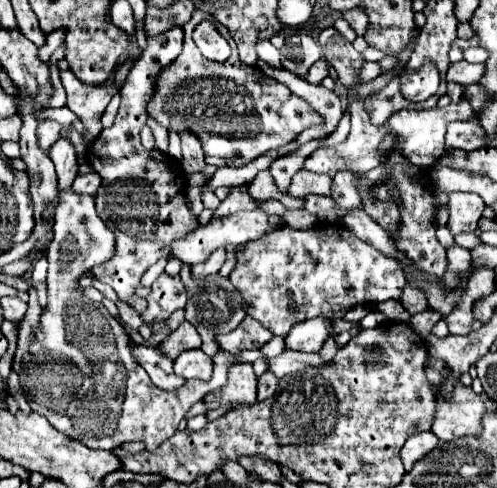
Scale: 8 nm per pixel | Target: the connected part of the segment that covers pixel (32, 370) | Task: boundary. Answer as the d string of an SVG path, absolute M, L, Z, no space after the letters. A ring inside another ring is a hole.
M72 188L62 190L56 208L54 240L46 254L48 306L40 316L40 324L32 330L34 340L28 350L32 356L22 358L18 376L32 412L48 418L62 434L102 450L118 448L122 442L144 440L148 451L154 451L166 438L174 436L180 421L198 400L226 384L228 368L233 363L253 363L266 357L258 349L243 350L238 354L219 349L212 358L215 370L208 382L189 379L178 390L169 392L154 386L146 370L130 352L128 332L106 308L92 306L92 302L78 292L82 274L96 264L108 262L114 256L114 246L114 232L100 220L94 208L94 196L78 194ZM60 390L66 390L64 396L68 396L68 406L62 412L56 410L56 394Z

